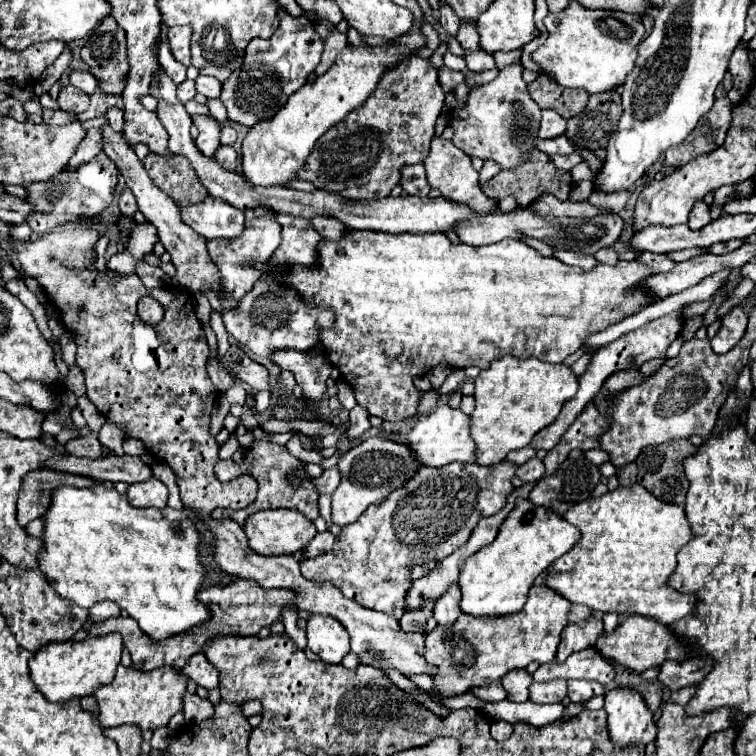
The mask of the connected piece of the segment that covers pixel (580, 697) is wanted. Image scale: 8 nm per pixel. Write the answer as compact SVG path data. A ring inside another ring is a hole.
M568 680L568 698L570 702L584 702L592 696L602 696L604 686L590 680Z

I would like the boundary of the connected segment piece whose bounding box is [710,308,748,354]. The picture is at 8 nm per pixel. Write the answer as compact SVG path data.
M732 308L724 318L722 318L722 328L718 334L710 340L712 350L716 354L726 354L730 348L738 344L738 340L744 336L748 324L748 314L742 308Z

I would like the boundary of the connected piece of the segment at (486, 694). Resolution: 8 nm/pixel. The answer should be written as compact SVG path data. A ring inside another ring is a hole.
M496 684L496 688L484 688L484 692L474 692L478 698L482 700L490 700L490 702L498 702L506 698L506 692L502 688L502 684Z

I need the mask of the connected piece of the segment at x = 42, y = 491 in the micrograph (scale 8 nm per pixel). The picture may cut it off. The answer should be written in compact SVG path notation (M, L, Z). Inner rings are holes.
M32 470L24 476L18 504L16 504L16 520L20 526L26 526L30 520L38 518L48 508L48 494L58 486L90 486L96 484L86 476L68 476L52 470Z

